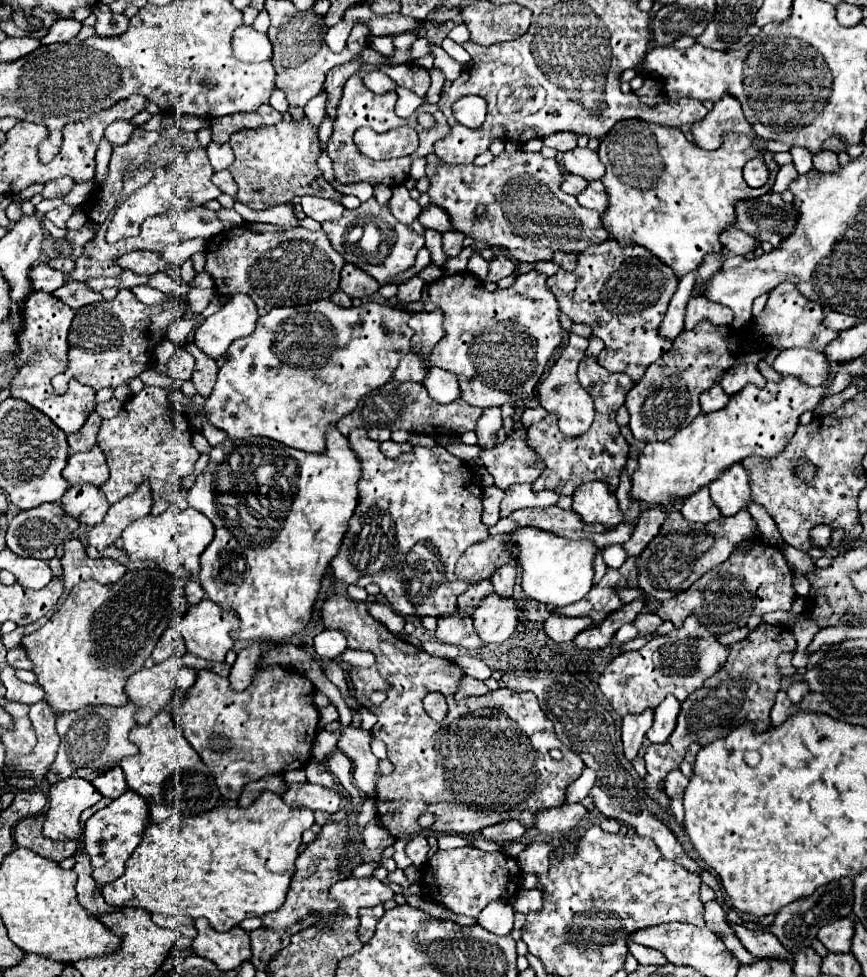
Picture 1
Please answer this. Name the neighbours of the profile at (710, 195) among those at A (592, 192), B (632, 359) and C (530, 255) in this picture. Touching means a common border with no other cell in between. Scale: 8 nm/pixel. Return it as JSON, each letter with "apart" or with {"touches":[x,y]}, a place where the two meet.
{"A":{"touches":[606,195]},"B":{"touches":[649,251]},"C":{"touches":[603,226]}}

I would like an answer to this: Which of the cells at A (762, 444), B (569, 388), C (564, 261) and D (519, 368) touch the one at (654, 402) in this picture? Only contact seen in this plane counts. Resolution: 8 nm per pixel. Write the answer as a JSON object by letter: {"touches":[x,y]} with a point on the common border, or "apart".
{"A":{"touches":[690,421]},"B":"apart","C":"apart","D":"apart"}

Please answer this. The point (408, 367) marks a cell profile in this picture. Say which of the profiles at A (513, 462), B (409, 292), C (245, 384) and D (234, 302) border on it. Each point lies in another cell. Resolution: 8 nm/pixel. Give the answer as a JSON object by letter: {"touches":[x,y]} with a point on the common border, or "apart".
{"A":"apart","B":"apart","C":{"touches":[398,363]},"D":"apart"}

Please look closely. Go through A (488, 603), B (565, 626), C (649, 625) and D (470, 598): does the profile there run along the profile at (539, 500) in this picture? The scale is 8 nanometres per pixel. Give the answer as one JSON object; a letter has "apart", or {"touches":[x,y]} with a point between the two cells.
{"A":"apart","B":"apart","C":"apart","D":"apart"}

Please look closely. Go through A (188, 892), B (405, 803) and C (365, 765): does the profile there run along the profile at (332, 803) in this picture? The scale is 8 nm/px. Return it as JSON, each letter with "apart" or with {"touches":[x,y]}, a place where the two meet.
{"A":{"touches":[294,807]},"B":"apart","C":"apart"}

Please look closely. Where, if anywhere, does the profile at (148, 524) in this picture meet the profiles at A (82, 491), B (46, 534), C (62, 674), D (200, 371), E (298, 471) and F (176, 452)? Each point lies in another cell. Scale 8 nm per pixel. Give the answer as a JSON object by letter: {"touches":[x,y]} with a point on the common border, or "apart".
{"A":"apart","B":"apart","C":{"touches":[167,572]},"D":"apart","E":{"touches":[210,541]},"F":{"touches":[161,512]}}

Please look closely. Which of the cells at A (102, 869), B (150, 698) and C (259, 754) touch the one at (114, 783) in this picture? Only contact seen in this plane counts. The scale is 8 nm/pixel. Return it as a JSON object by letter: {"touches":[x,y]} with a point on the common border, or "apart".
{"A":{"touches":[121,794]},"B":"apart","C":"apart"}

